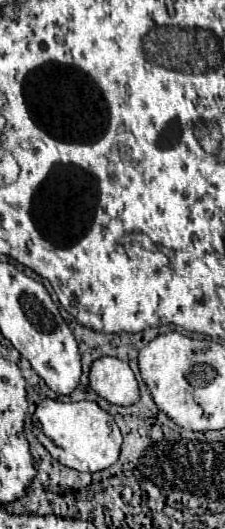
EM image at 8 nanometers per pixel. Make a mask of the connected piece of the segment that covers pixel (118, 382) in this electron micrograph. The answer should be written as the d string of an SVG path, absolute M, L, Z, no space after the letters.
M99 358L91 364L91 388L111 404L129 406L139 400L139 386L127 362L119 358Z

